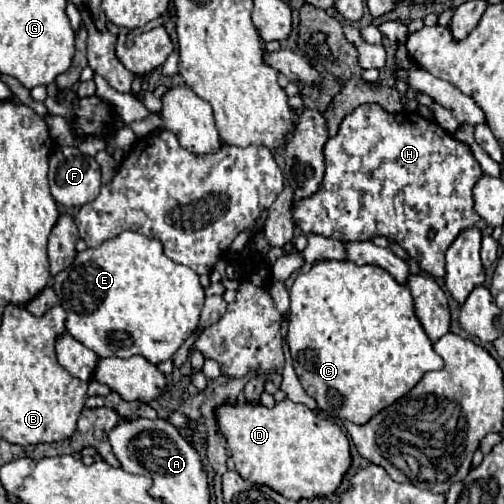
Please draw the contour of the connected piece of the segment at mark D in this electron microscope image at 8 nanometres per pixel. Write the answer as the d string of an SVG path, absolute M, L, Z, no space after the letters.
M288 398L272 408L252 402L224 402L216 406L218 434L226 438L236 472L254 484L270 486L278 494L300 500L332 494L350 468L350 444L346 434L330 420L316 416L304 404Z

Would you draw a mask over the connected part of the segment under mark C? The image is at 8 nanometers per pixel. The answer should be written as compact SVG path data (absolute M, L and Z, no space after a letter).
M324 260L314 264L308 272L300 272L298 278L294 280L294 286L290 290L290 330L286 336L288 348L290 348L290 356L294 360L294 370L298 380L302 380L302 388L306 390L308 396L312 396L318 404L318 408L328 414L328 416L336 416L336 418L346 418L354 424L366 424L372 416L376 416L380 410L384 410L386 406L394 404L398 398L402 398L404 394L408 394L418 382L420 378L430 372L430 370L440 370L444 366L442 358L434 352L430 338L426 336L426 332L422 330L416 314L414 314L414 306L412 306L412 294L410 290L406 290L404 284L396 282L386 270L382 270L380 266L358 266L350 260Z

